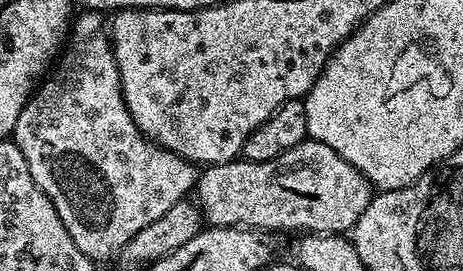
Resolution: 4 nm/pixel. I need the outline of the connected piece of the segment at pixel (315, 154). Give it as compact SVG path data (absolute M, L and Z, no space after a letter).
M306 140L295 144L295 148L287 148L287 152L283 152L270 162L238 160L236 162L225 162L219 166L209 166L202 169L195 187L195 201L201 207L202 219L209 226L244 226L251 230L264 230L266 232L278 232L277 230L305 230L301 232L344 235L346 232L352 231L353 225L359 220L359 216L363 216L363 212L367 208L369 201L372 200L374 193L374 187L369 181L354 166L347 164L347 160L343 160L343 156L339 156L339 152L335 152L335 148L327 148L327 144L323 144L322 142Z

